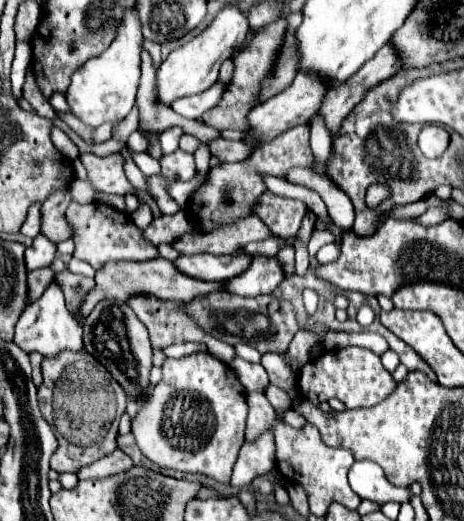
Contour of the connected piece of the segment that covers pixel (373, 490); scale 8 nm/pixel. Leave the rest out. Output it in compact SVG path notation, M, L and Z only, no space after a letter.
M356 461L348 471L348 483L358 497L376 501L380 505L388 501L404 503L410 499L410 493L406 487L398 489L394 485L386 485L384 471L370 461Z

